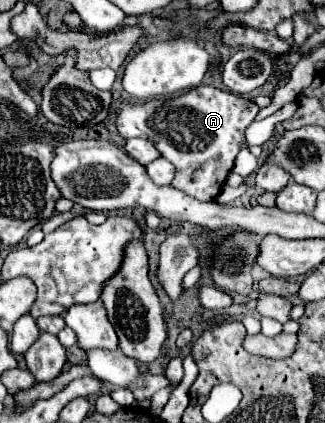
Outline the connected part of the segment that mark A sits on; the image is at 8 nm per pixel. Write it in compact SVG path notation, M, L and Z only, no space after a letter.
M202 84L176 98L126 104L114 124L124 140L136 136L150 140L158 152L176 166L172 180L176 190L200 202L208 202L220 194L234 166L234 158L240 152L240 144L244 142L244 132L254 122L258 110L260 108L244 96Z

